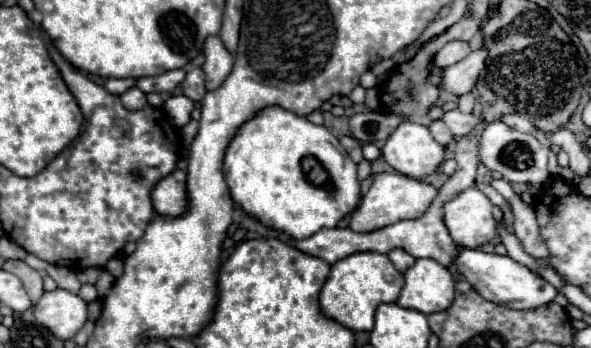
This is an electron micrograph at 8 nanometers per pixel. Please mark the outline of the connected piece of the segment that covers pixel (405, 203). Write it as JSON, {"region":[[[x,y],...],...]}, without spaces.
{"region":[[[379,173],[371,189],[363,197],[359,209],[353,213],[349,227],[353,231],[367,233],[367,231],[375,231],[387,225],[395,225],[399,223],[399,219],[419,219],[425,213],[425,209],[431,205],[431,201],[435,199],[435,195],[437,195],[437,189],[419,179],[411,179],[401,173]]]}

